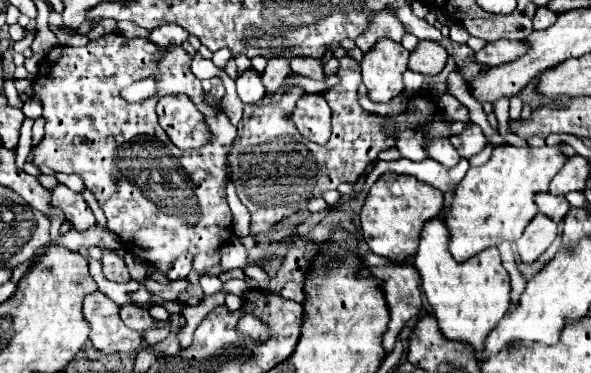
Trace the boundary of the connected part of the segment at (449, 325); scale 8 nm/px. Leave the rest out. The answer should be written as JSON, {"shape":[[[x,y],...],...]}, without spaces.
{"shape":[[[431,220],[425,224],[423,232],[421,232],[421,244],[419,250],[415,254],[415,268],[421,274],[421,290],[439,322],[439,330],[445,338],[449,340],[457,340],[457,342],[465,342],[469,344],[475,354],[483,352],[485,346],[485,338],[489,336],[489,332],[495,328],[495,324],[503,318],[503,314],[509,310],[509,292],[511,292],[511,280],[507,270],[501,264],[499,258],[499,250],[497,248],[487,248],[487,252],[481,252],[479,256],[473,256],[471,260],[467,260],[467,264],[457,264],[451,260],[451,254],[447,252],[447,228],[443,228],[443,220]]]}

